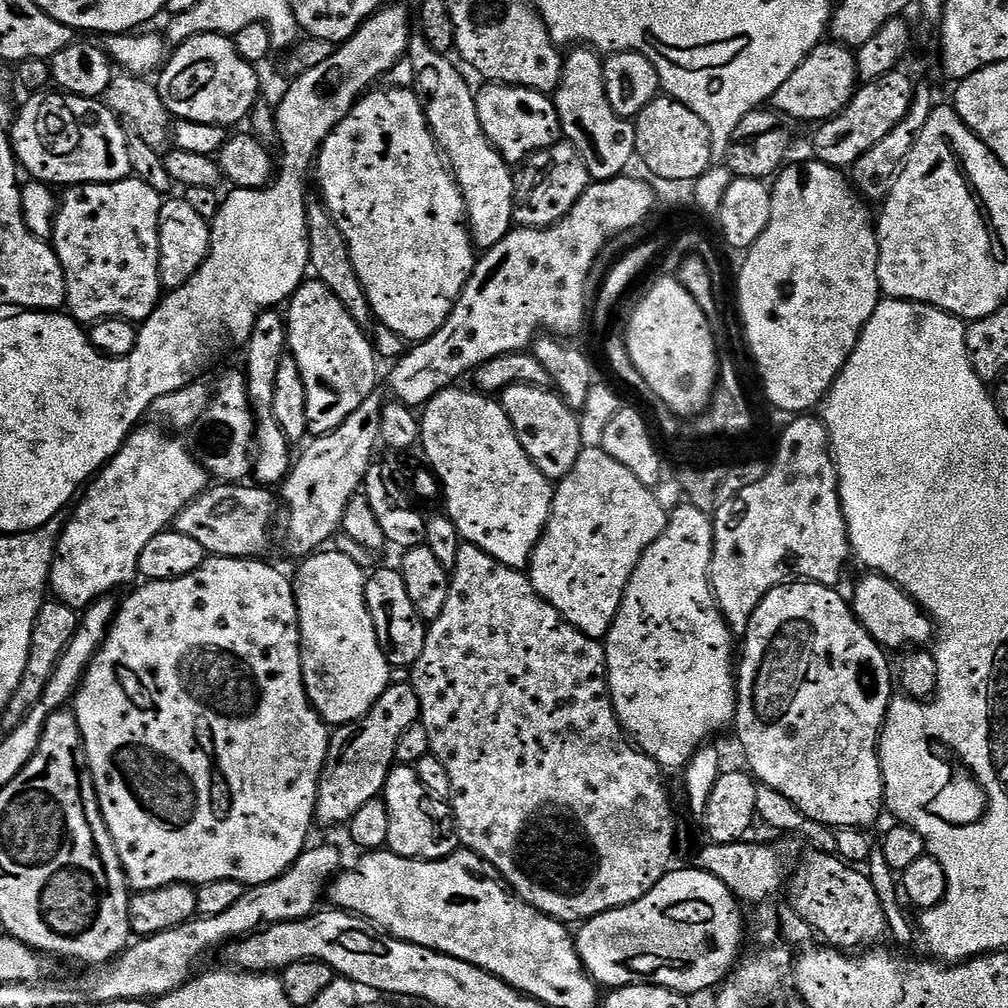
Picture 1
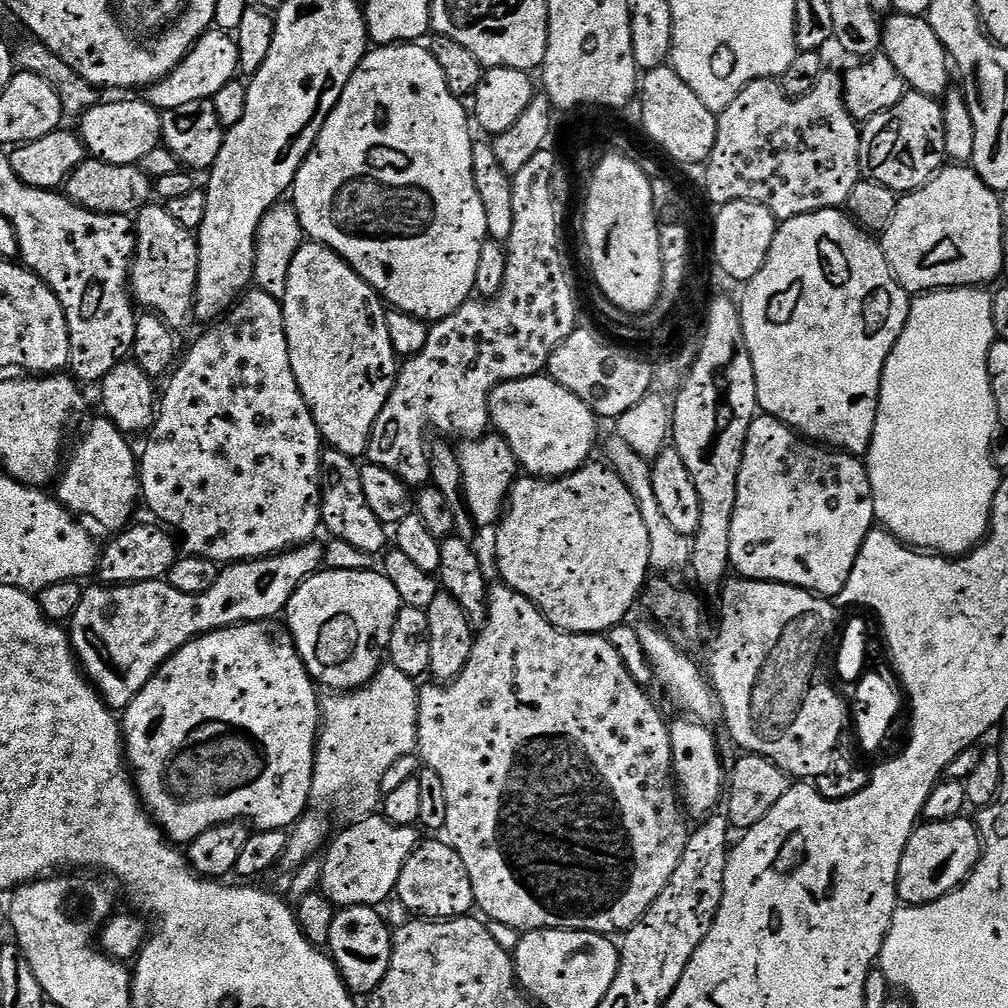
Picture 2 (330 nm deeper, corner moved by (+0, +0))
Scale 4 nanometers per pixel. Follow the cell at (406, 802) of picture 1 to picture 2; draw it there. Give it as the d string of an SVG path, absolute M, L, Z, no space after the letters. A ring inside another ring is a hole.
M440 838L428 839L417 844L412 856L406 858L396 883L395 899L409 913L425 920L453 920L469 915L476 908L476 899L474 886L470 886L470 874L466 874L466 865L451 844Z

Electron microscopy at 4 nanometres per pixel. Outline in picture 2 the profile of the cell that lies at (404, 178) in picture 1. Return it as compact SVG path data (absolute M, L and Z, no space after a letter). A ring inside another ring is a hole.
M423 43L385 44L373 47L364 55L364 61L350 78L346 90L342 90L339 102L326 118L320 137L312 147L312 153L302 162L290 189L291 203L309 241L325 244L327 248L337 252L395 311L416 316L425 322L446 318L468 303L476 286L474 274L478 274L478 254L482 254L484 241L489 239L486 230L486 210L482 210L482 198L478 198L478 190L474 186L472 169L474 135L472 136L471 130L468 129L470 116L469 113L468 116L464 113L464 108L460 104L463 104L461 97L455 96L450 86L446 86L442 66L438 66L431 51Z

